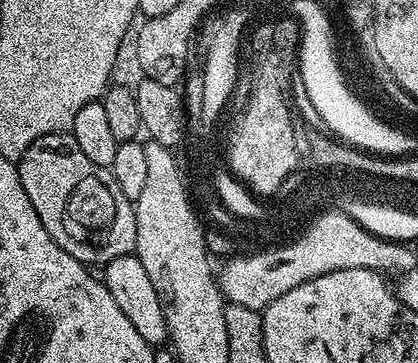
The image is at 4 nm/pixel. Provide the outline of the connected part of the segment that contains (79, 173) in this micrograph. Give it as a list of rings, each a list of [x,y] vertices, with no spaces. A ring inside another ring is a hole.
[[[71,133],[47,134],[19,155],[22,188],[38,212],[38,220],[70,256],[85,264],[118,260],[136,249],[136,207],[118,188],[111,169],[91,162]]]

